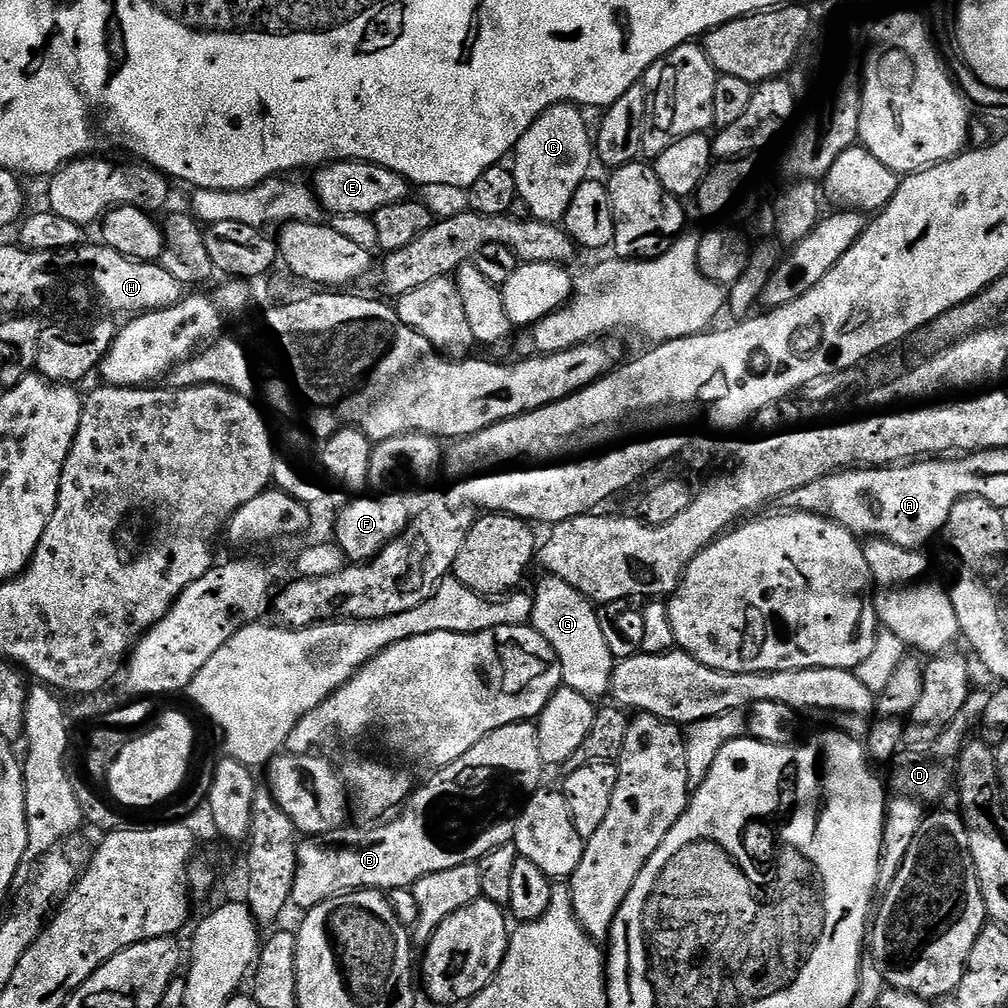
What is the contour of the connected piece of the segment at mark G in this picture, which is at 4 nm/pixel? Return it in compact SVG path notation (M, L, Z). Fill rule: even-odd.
M545 575L534 591L531 627L550 644L560 663L563 687L578 690L588 700L600 702L612 690L612 671L617 661L612 659L610 646L602 635L597 605L587 600L574 586L566 586L556 576Z

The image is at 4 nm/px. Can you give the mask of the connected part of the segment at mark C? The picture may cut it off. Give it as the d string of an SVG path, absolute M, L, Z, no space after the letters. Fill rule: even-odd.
M567 102L554 104L536 117L516 141L514 155L511 157L513 160L510 160L512 177L516 183L519 203L524 203L528 207L527 215L533 220L563 221L564 210L570 202L574 190L589 175L588 156L590 160L594 148L590 143L590 128L584 125L583 114L585 115L575 104Z

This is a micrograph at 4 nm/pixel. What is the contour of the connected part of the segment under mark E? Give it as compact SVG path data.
M338 160L334 164L325 164L315 169L310 187L320 201L321 209L335 216L371 217L384 205L409 199L410 185L404 177L377 164L368 164L364 160Z

